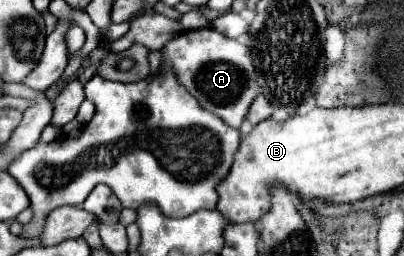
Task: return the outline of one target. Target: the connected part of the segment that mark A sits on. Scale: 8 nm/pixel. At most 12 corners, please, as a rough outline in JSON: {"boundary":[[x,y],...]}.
{"boundary":[[214,28],[164,48],[202,108],[240,128],[258,96],[246,44]]}

